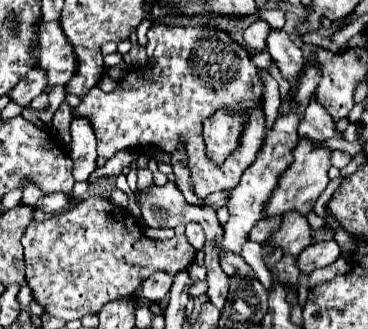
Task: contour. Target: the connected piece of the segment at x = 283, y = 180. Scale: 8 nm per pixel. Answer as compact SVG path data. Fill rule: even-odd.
M301 138L299 144L297 144L297 148L293 150L295 162L293 162L293 164L287 168L287 172L279 178L279 186L277 186L277 190L273 192L273 196L271 196L271 200L269 200L269 206L265 208L265 216L267 216L267 218L283 216L283 214L287 214L287 210L299 210L299 214L307 216L307 214L313 210L313 206L315 206L319 194L327 188L327 182L329 182L327 170L331 168L329 154L331 154L329 150L313 148L309 140Z

